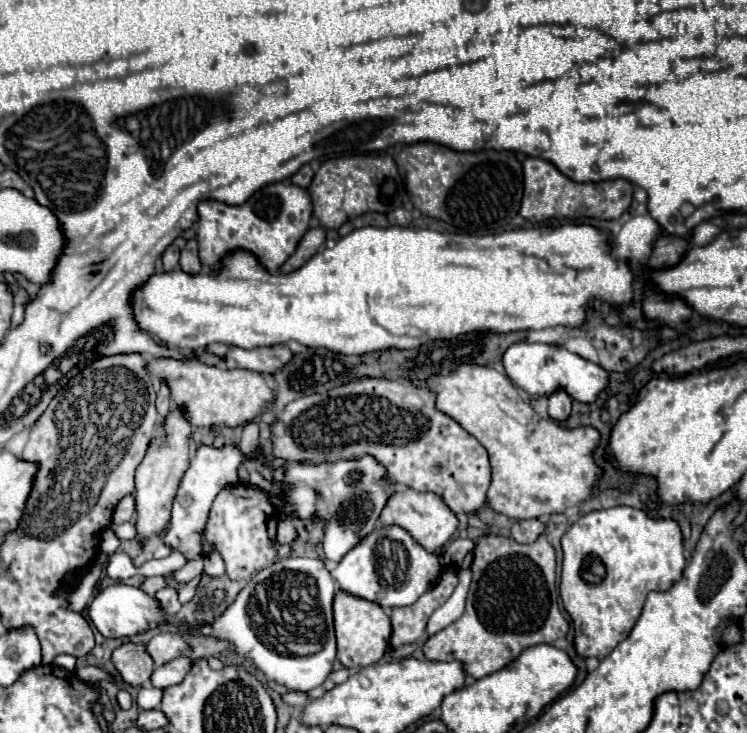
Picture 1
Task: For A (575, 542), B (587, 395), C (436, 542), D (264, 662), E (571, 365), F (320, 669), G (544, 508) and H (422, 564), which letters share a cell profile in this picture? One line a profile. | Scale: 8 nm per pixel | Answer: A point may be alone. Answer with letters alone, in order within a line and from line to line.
A
B E
C
D F
G
H

